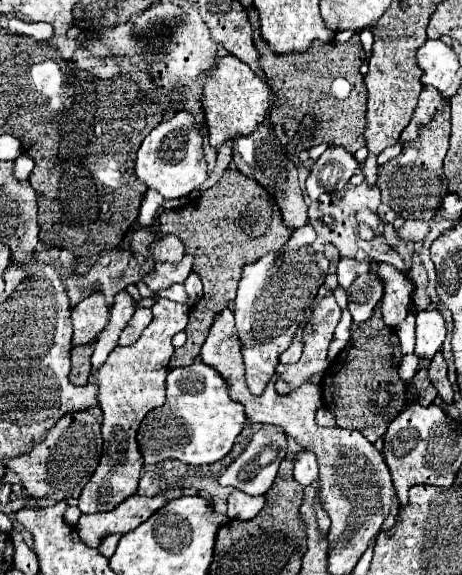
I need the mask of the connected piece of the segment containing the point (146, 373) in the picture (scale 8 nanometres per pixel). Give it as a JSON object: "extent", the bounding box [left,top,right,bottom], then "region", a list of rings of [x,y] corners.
{"extent":[78,298,188,514],"region":[[[160,298],[152,306],[152,312],[154,320],[148,324],[148,328],[132,346],[114,348],[108,360],[96,372],[90,372],[90,382],[98,386],[96,398],[104,412],[102,420],[104,450],[96,472],[92,474],[90,482],[84,486],[78,498],[78,508],[82,514],[108,512],[116,508],[122,500],[132,496],[138,488],[142,460],[136,448],[136,428],[152,408],[164,404],[166,400],[164,380],[170,356],[174,352],[172,336],[184,330],[188,324],[188,306],[176,304],[172,300]]]}

